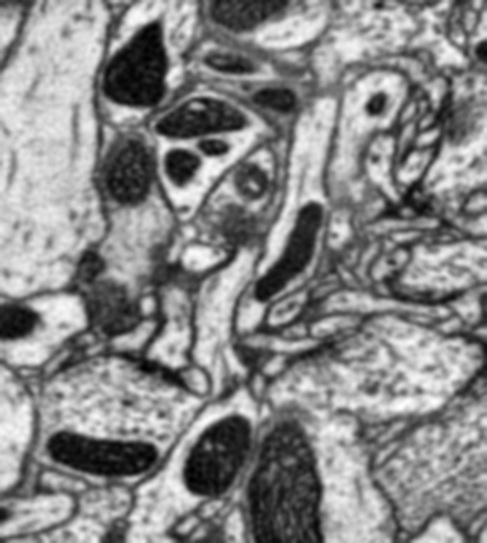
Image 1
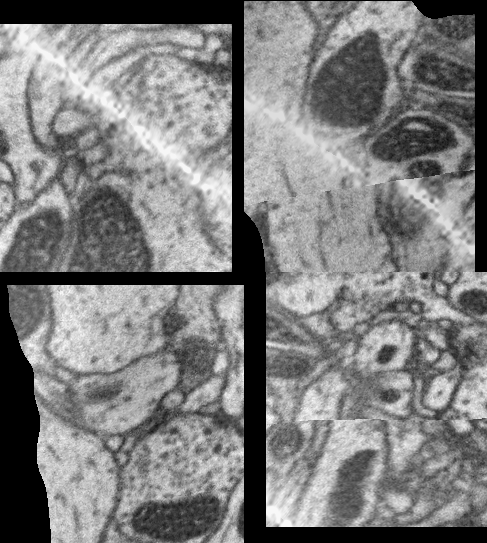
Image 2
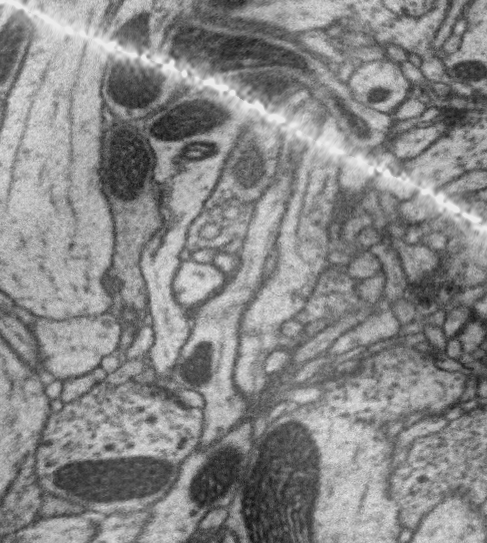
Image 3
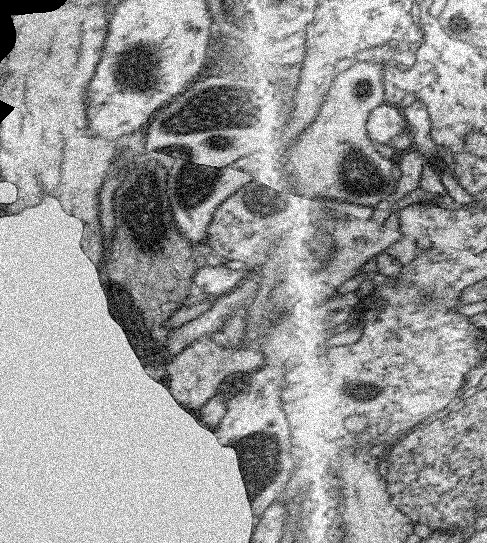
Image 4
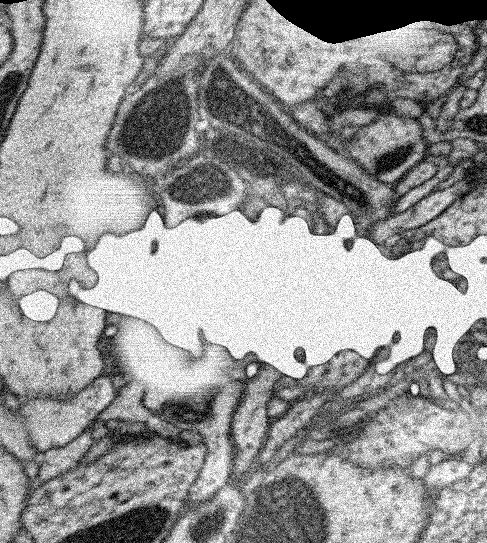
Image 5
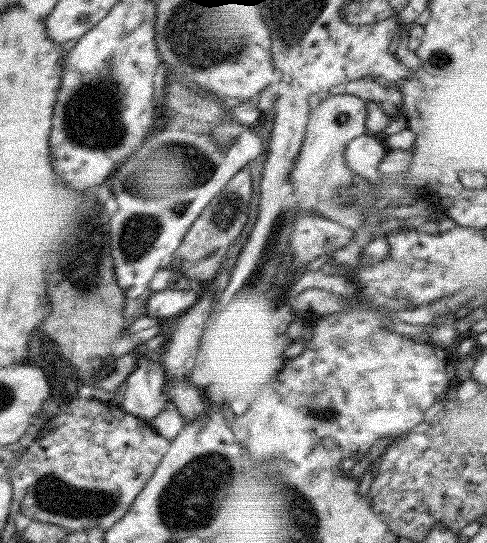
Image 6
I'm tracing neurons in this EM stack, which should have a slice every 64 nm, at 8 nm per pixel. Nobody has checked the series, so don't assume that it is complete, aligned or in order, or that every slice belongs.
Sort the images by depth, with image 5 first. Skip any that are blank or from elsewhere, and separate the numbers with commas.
5, 3, 2, 1, 6, 4

